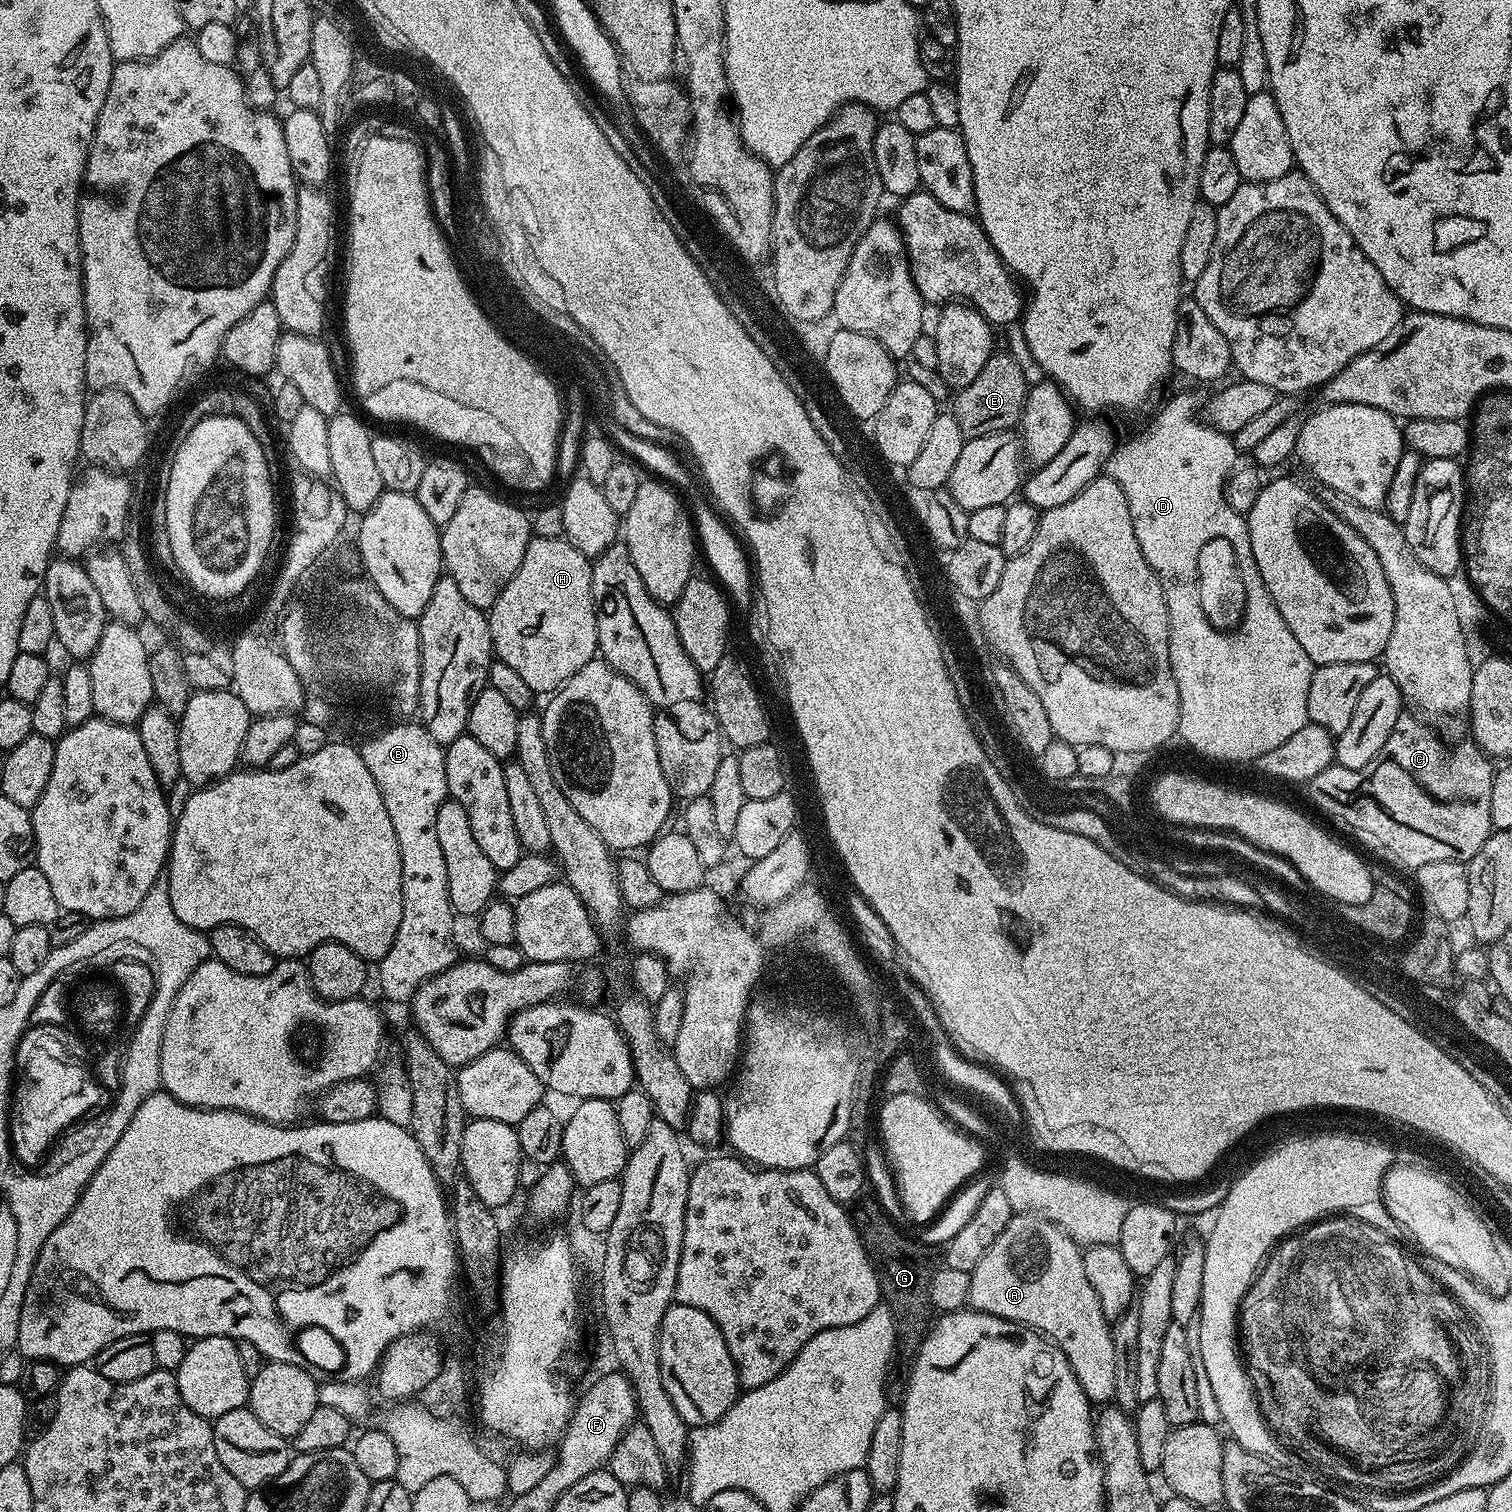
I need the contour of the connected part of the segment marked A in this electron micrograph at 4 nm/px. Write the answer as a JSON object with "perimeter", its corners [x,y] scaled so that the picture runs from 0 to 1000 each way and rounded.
{"perimeter":[[[682,802],[670,803],[657,824],[642,843],[640,862],[678,879],[687,881],[705,897],[720,927],[730,930],[736,925],[737,888],[734,874],[729,869],[726,856],[718,845],[715,823],[697,808]]]}

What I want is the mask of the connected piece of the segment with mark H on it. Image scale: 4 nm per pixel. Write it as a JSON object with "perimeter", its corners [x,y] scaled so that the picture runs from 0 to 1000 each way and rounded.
{"perimeter":[[[353,356],[345,374],[322,403],[327,436],[338,440],[353,459],[364,459],[395,433],[396,417],[390,368],[371,356]]]}

